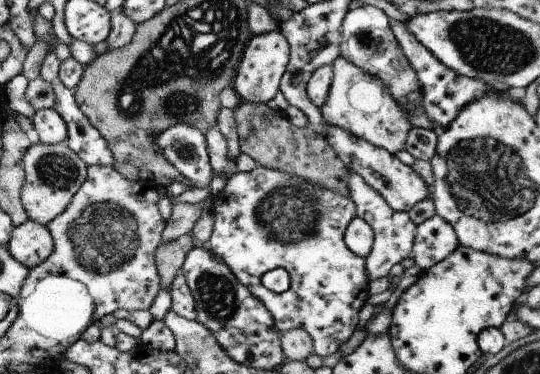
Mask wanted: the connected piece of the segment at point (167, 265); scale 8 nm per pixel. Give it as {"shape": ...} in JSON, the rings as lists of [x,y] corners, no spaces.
{"shape":[[[185,234],[170,242],[159,244],[154,256],[161,281],[160,288],[170,290],[175,276],[182,269],[187,252],[193,247],[191,241],[191,235]]]}

